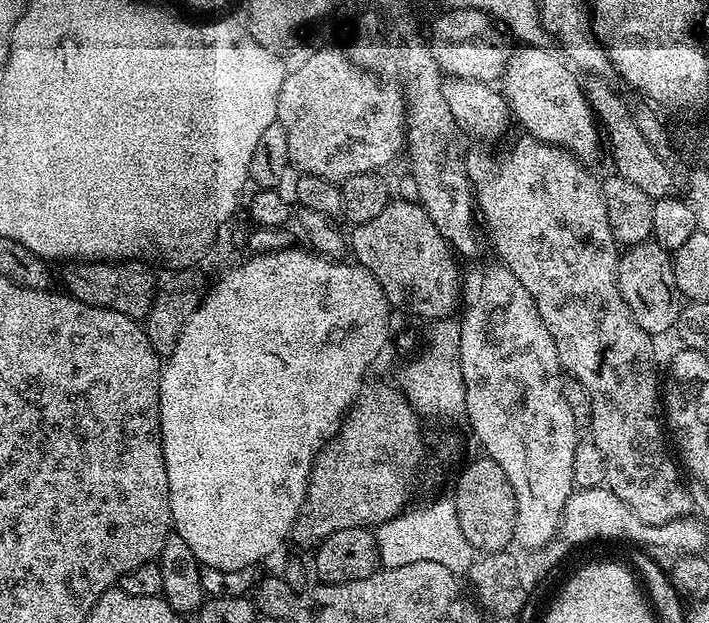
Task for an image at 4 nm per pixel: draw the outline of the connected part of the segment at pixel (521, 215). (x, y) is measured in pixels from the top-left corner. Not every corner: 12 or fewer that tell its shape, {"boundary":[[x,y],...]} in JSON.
{"boundary":[[521,134],[464,165],[592,403],[606,486],[693,515],[601,181]]}

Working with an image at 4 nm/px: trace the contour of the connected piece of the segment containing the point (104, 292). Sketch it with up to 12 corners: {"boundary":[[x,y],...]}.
{"boundary":[[140,260],[72,262],[63,291],[132,320],[157,281]]}

